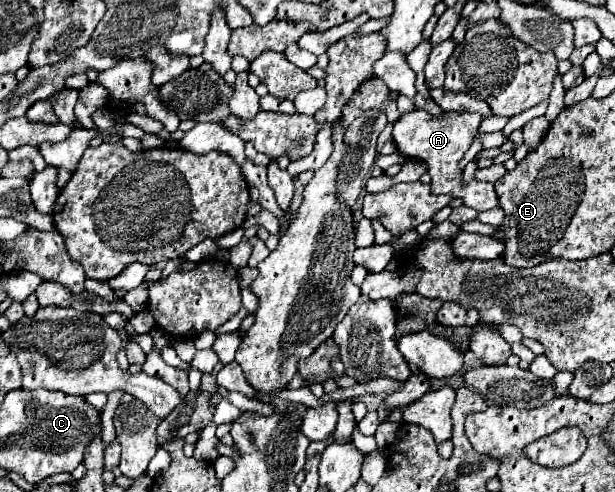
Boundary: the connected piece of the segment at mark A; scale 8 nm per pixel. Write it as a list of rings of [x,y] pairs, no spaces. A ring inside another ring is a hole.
[[[415,108],[403,114],[393,124],[393,142],[397,146],[397,152],[401,152],[405,158],[419,160],[427,166],[427,172],[431,176],[431,194],[449,194],[453,198],[461,198],[465,206],[477,212],[485,212],[497,206],[495,188],[491,182],[481,182],[476,179],[465,184],[459,162],[469,150],[481,120],[483,118],[477,112],[443,112],[441,116],[433,116],[427,110]]]

